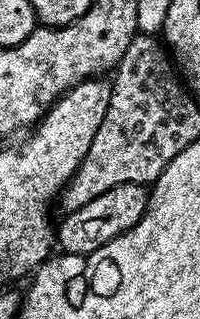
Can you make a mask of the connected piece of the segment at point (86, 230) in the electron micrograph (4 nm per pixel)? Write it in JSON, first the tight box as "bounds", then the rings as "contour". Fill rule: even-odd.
{"bounds":[58,182,149,254],"contour":[[[139,182],[118,184],[118,188],[110,188],[110,192],[94,196],[90,204],[82,204],[82,208],[64,214],[58,222],[59,249],[66,254],[89,254],[102,248],[102,244],[114,240],[142,220],[148,207],[148,195],[149,191]]]}

